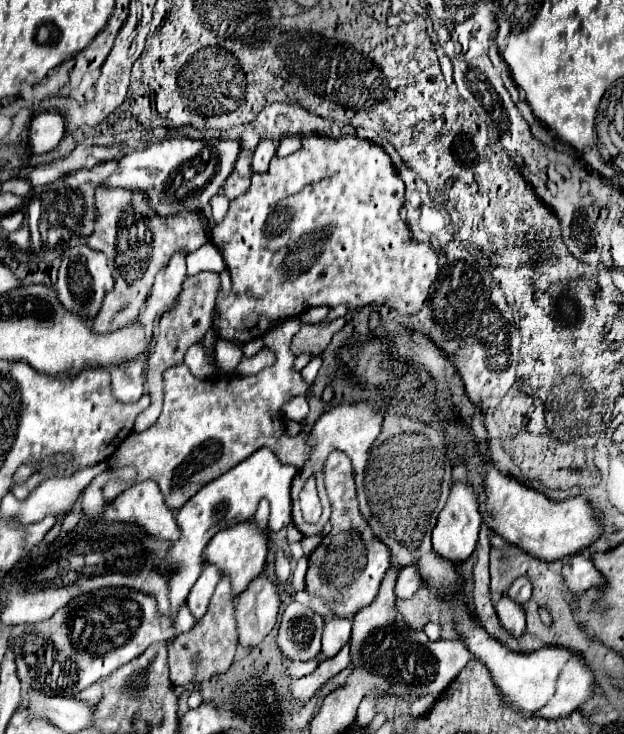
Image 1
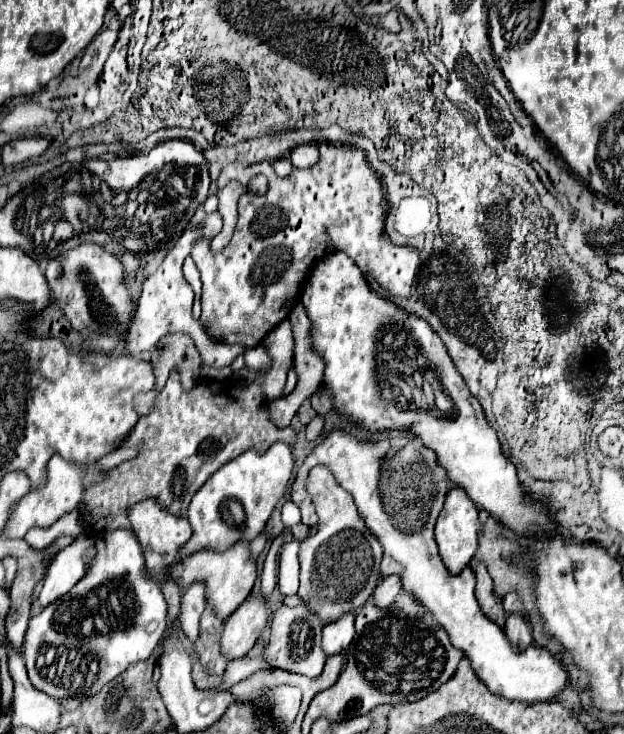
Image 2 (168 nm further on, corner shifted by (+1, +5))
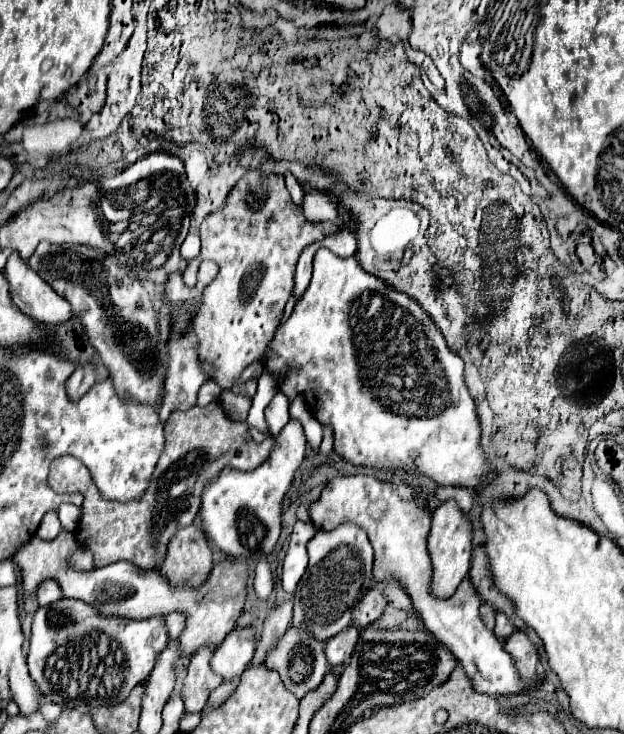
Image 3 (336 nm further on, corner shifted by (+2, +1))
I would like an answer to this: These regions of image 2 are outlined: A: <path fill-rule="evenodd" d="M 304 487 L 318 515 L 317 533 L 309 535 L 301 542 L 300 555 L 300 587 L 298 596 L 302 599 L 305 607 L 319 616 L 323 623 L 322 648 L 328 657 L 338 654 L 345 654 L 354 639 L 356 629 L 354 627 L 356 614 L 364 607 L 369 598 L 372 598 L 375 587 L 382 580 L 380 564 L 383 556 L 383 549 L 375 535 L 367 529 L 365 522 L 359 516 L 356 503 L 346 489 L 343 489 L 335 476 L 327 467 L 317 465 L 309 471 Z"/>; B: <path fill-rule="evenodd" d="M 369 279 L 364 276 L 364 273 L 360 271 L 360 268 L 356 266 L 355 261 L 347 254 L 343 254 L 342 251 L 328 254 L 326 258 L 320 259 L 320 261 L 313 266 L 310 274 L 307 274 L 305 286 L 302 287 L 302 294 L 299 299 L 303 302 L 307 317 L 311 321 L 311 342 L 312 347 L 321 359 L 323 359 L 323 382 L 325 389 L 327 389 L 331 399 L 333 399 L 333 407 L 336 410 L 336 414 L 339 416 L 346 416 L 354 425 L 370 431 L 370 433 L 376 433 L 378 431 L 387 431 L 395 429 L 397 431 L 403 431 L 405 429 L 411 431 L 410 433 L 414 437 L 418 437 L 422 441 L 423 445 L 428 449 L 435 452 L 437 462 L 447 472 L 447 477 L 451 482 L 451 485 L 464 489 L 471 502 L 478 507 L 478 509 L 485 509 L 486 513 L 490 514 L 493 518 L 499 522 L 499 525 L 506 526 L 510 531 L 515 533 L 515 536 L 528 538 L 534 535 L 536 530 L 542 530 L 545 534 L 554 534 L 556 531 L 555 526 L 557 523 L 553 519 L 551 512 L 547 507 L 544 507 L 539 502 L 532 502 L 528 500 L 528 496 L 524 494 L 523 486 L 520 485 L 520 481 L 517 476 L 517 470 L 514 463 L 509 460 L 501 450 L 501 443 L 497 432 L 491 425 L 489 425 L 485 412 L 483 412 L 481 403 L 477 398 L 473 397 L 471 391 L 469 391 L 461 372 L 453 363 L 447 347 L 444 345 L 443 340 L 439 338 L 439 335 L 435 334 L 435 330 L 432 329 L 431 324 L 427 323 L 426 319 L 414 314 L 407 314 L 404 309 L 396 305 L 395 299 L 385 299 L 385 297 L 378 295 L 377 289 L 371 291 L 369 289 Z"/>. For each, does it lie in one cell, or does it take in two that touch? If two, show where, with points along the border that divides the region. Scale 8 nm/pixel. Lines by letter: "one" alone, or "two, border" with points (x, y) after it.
A: two, border (356, 613), (354, 611), (346, 612), (335, 621), (329, 622), (324, 626)
B: one

